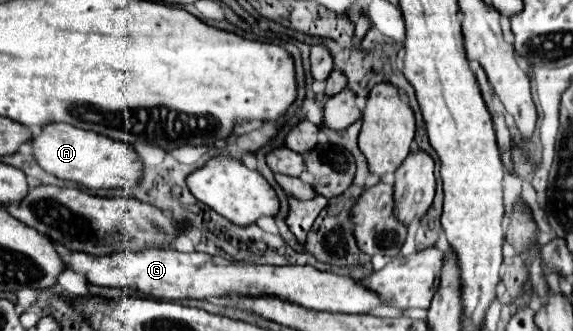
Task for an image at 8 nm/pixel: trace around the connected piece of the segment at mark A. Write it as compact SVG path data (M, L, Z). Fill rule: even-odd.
M51 122L41 126L39 134L33 134L29 144L33 148L33 158L45 172L61 180L83 184L87 188L133 188L141 178L141 160L129 144L95 134L91 130Z

